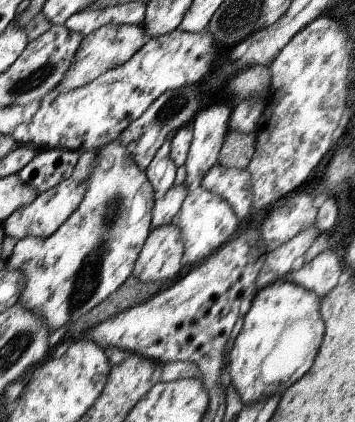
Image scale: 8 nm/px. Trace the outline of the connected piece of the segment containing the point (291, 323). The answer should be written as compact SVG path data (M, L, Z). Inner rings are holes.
M287 278L256 292L227 358L231 383L244 406L276 394L282 396L313 366L325 336L321 300Z

